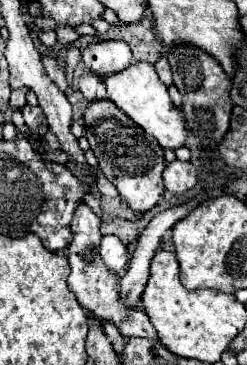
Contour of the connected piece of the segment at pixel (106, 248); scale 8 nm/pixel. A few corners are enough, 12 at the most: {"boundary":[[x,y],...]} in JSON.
{"boundary":[[116,235],[102,237],[100,257],[126,273],[128,249]]}

